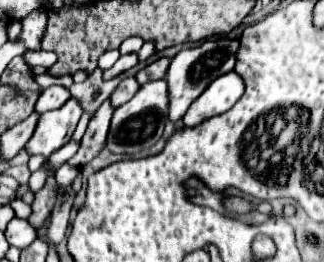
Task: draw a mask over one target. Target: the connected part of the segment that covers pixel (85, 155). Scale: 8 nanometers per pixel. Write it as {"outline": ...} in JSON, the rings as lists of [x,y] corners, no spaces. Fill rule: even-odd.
{"outline":[[[110,100],[102,102],[102,106],[96,110],[96,114],[92,114],[92,120],[90,120],[90,124],[86,128],[80,150],[68,160],[70,166],[84,166],[84,164],[92,162],[104,150],[112,114],[114,114],[114,108],[112,108]]]}

